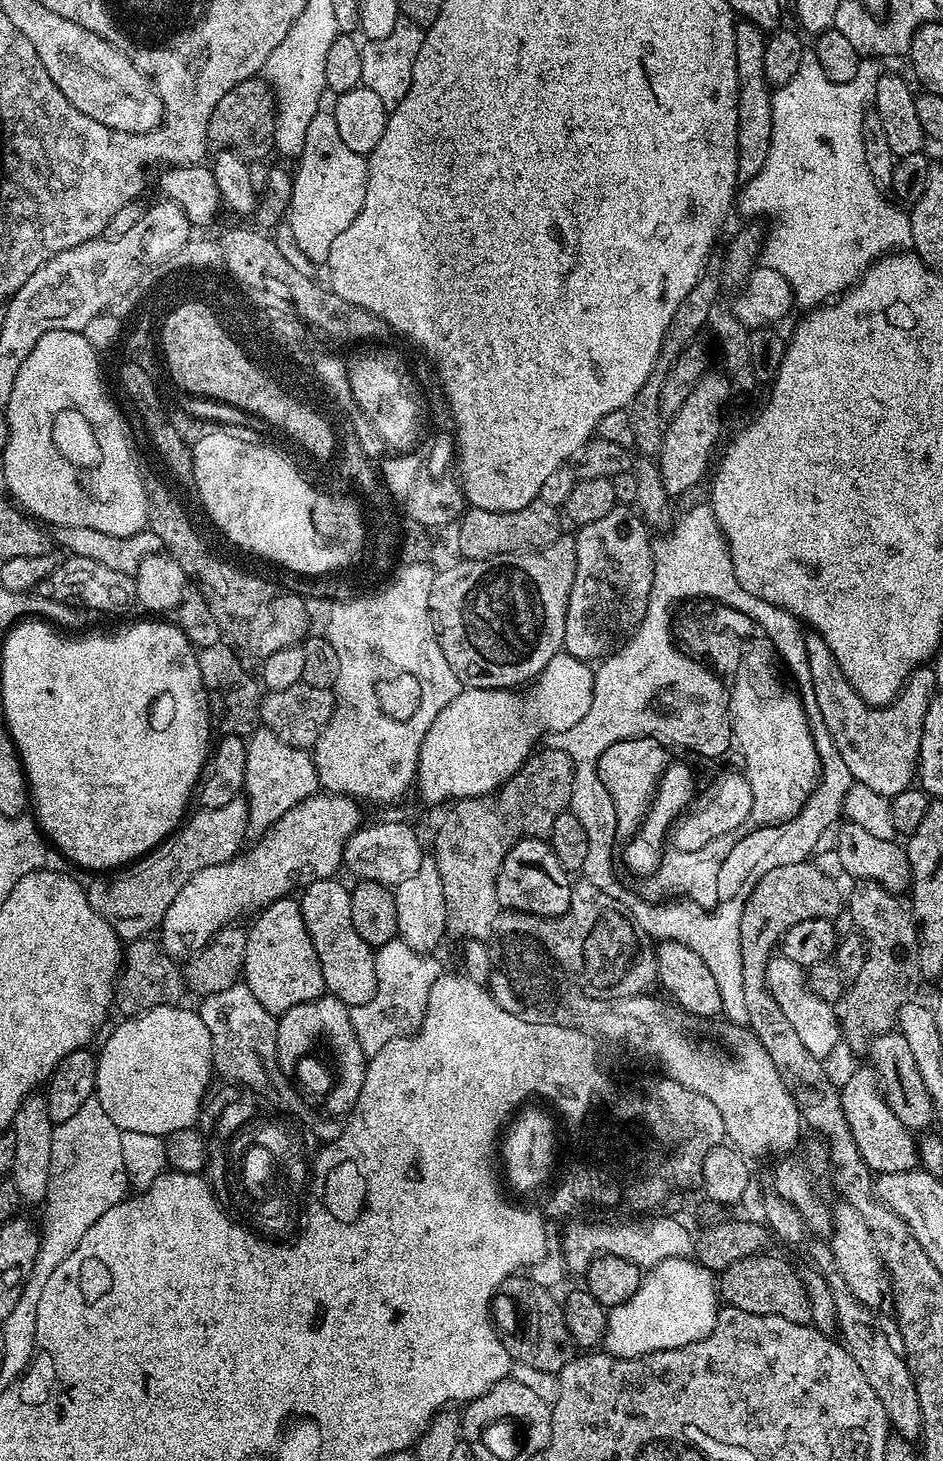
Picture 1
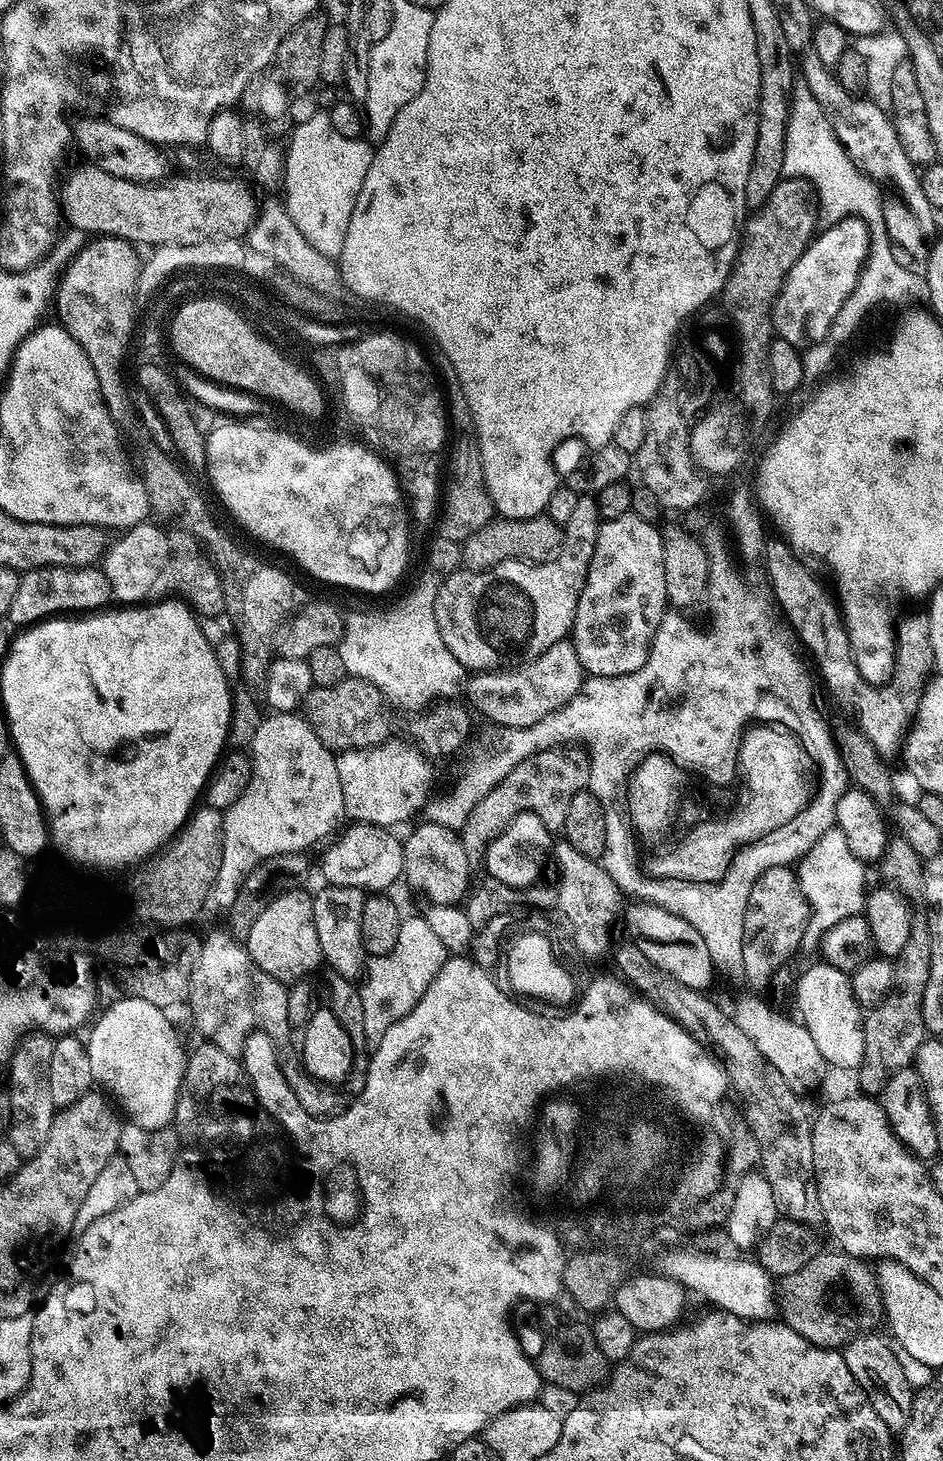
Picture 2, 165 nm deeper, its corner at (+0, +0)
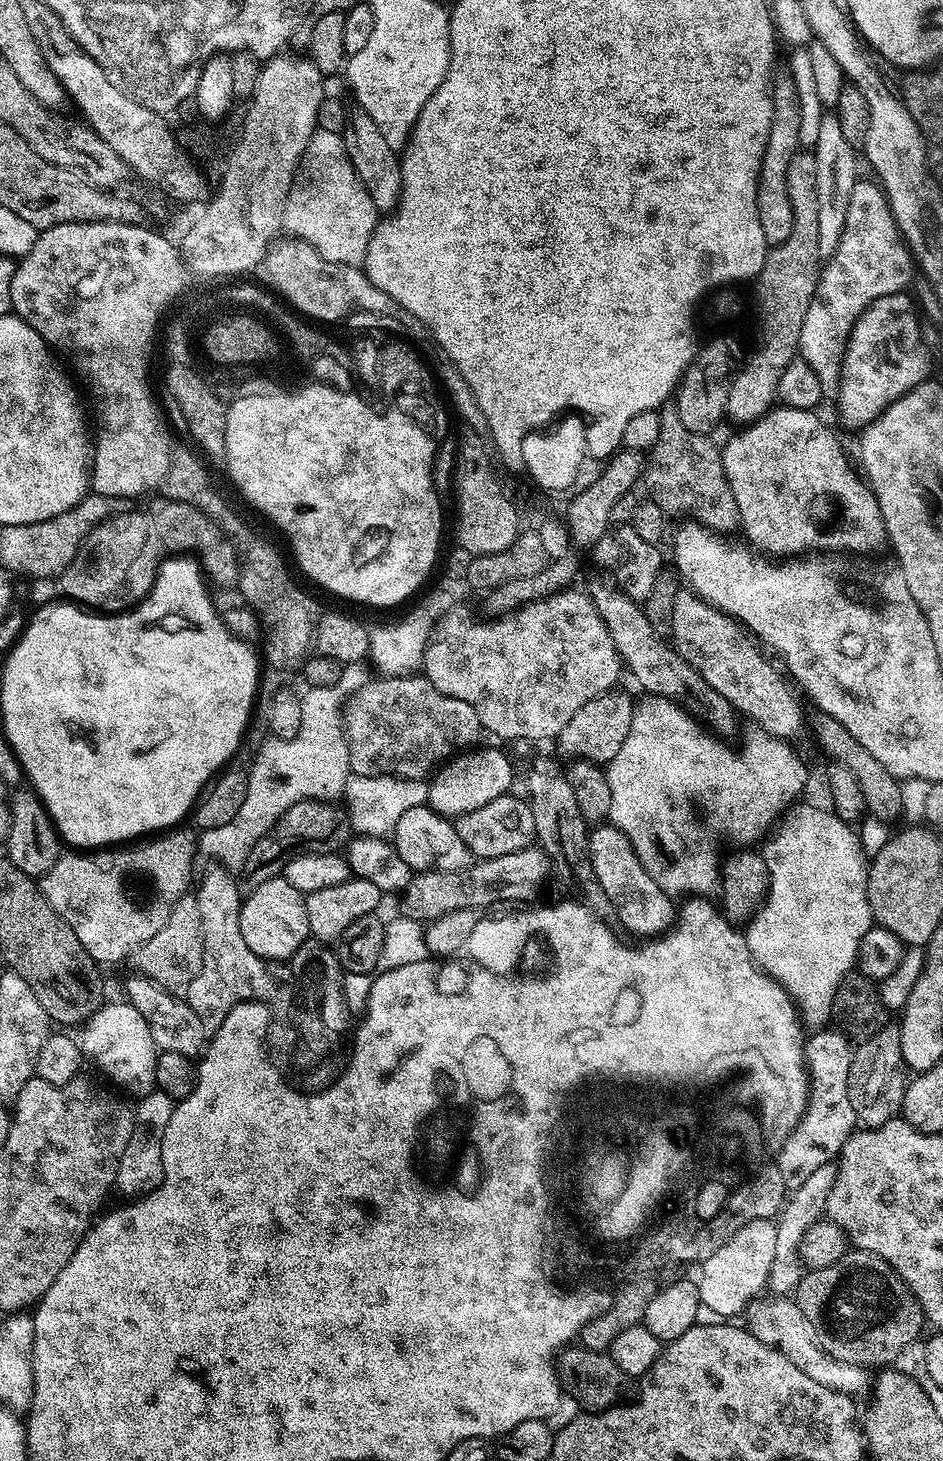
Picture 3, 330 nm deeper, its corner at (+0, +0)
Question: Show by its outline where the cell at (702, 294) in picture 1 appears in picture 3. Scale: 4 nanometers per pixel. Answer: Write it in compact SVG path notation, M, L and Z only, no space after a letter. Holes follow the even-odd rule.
M669 410L658 420L659 428L656 438L646 452L646 463L642 468L642 484L648 487L651 503L657 504L665 514L672 516L688 516L689 521L703 526L712 534L726 534L722 532L736 532L740 519L734 506L734 494L730 494L730 486L726 482L726 474L720 457L721 449L702 432L692 432L682 426L679 415Z

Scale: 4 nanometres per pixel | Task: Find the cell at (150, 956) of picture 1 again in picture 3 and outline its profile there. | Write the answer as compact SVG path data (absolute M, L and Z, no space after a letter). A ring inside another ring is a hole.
M185 894L174 902L170 918L150 942L146 942L134 953L135 971L150 978L160 988L165 988L171 996L187 997L190 984L202 970L202 917L198 914L195 895Z

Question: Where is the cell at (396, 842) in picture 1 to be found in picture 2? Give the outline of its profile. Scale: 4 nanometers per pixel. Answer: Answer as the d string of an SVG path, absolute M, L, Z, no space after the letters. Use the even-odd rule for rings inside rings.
M349 823L335 837L336 844L327 845L329 848L325 850L324 861L320 864L324 871L323 883L333 888L362 888L368 894L383 893L386 890L383 888L390 887L404 875L404 845L392 835L391 831L375 828L372 824Z

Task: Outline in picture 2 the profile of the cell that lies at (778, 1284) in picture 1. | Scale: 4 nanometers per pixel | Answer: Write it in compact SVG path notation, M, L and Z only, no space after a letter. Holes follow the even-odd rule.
M824 1250L817 1251L814 1258L810 1258L810 1262L806 1262L806 1266L802 1266L802 1270L794 1270L794 1274L783 1277L778 1284L778 1312L782 1315L783 1323L787 1324L789 1328L793 1328L798 1334L802 1334L802 1338L809 1340L814 1346L819 1348L834 1348L837 1350L843 1349L844 1345L852 1341L855 1336L863 1336L876 1330L876 1327L881 1327L882 1317L884 1314L884 1300L880 1297L880 1281L877 1273L872 1272L867 1268L869 1265L865 1263L861 1257L851 1256L848 1252L841 1252L839 1250L833 1250L833 1252L824 1252Z

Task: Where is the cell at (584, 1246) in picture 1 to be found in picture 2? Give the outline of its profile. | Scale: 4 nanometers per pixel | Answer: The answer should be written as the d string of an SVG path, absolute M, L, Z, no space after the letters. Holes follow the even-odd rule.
M680 1256L672 1264L672 1276L686 1290L697 1292L709 1300L709 1305L719 1311L737 1316L743 1322L768 1322L774 1316L774 1280L768 1271L755 1259L752 1260L723 1260L720 1256Z

